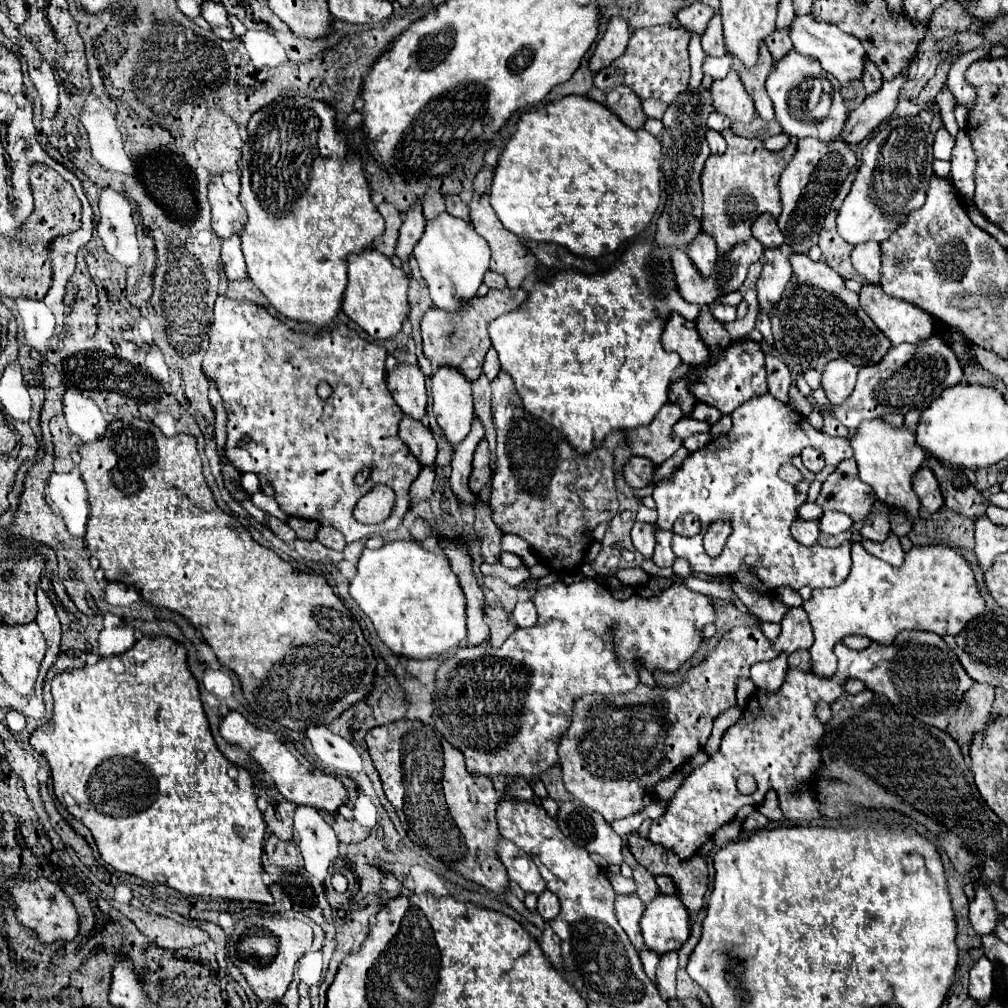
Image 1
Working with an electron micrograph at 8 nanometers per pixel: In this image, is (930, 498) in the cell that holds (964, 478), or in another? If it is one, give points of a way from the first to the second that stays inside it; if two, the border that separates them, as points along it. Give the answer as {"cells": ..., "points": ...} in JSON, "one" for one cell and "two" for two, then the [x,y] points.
{"cells":"two","points":[[926,465],[933,471],[933,474],[936,476],[936,479],[938,480],[944,498],[945,509]]}

